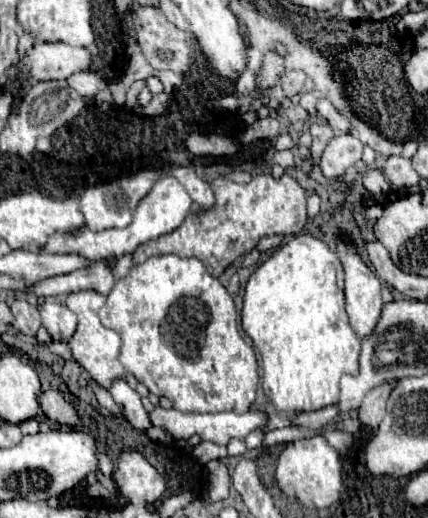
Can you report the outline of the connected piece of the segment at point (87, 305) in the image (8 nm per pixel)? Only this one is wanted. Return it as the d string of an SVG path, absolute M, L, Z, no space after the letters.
M76 292L68 296L68 308L78 316L78 328L74 332L74 336L70 338L68 346L74 354L74 358L86 368L86 372L102 386L108 390L108 386L112 386L112 378L124 378L124 382L128 382L132 388L138 386L138 380L134 376L130 376L122 362L120 362L120 336L114 330L108 330L102 326L100 318L98 318L98 310L104 306L106 298L98 292Z

